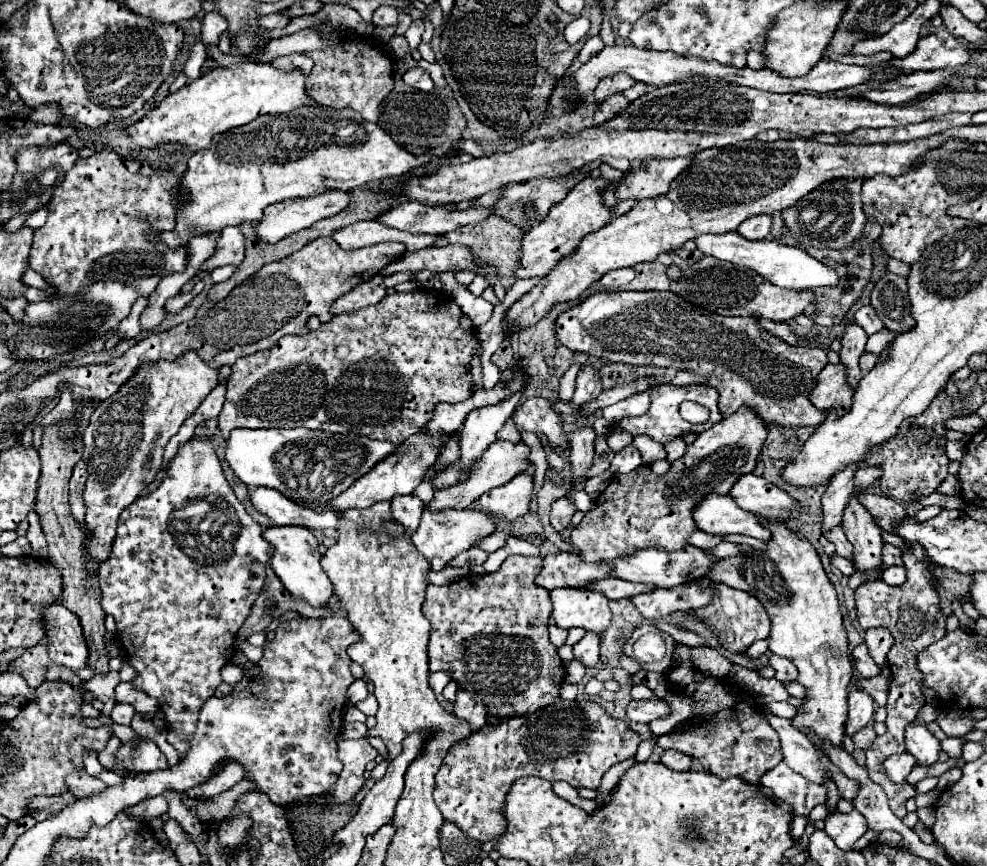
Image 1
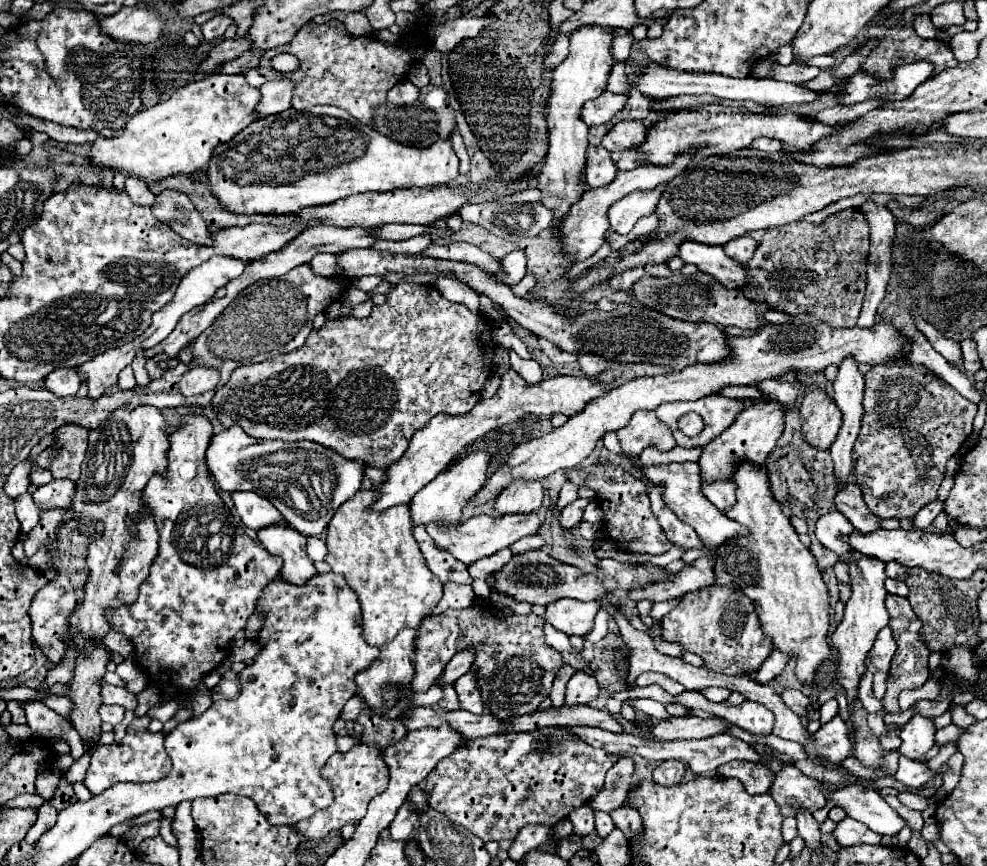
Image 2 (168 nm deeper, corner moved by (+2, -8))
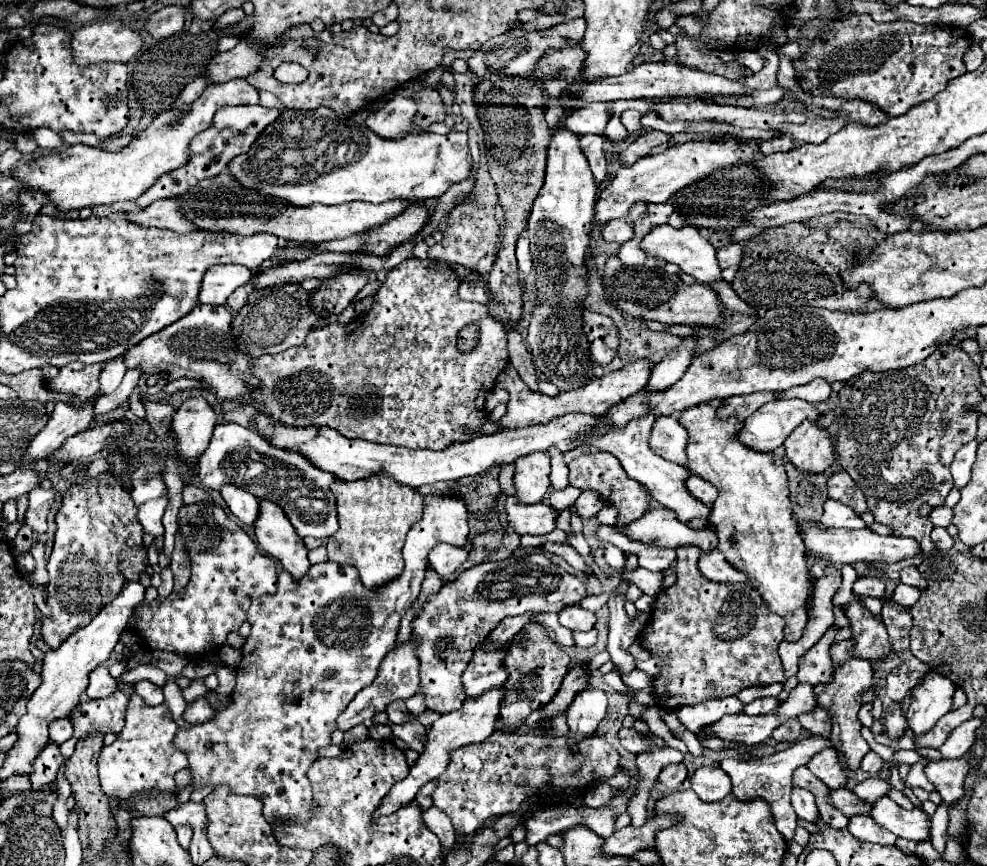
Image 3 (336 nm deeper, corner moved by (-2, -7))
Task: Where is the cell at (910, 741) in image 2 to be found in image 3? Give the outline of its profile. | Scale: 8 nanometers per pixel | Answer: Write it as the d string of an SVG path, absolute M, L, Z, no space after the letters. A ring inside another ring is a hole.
M928 671L928 675L924 675L912 691L910 707L906 711L910 729L916 735L928 733L936 721L952 709L954 691L956 685L948 677Z

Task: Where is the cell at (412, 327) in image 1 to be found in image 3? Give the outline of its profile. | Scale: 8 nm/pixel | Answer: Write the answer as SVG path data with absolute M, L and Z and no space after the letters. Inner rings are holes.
M410 257L394 267L388 273L386 283L378 289L372 309L366 315L348 325L332 323L324 329L314 329L308 333L306 343L278 355L262 355L256 359L252 369L262 381L262 389L248 393L242 401L224 403L224 419L254 431L252 415L264 411L286 425L328 425L348 439L432 451L442 451L452 443L472 439L468 431L482 435L480 427L486 419L486 391L494 387L498 373L508 365L506 329L488 315L486 305L468 303L456 297L456 289L460 287L456 275L448 275L448 271L428 271L424 263L440 261ZM468 323L478 323L482 327L480 341L474 351L460 353L456 349L456 337Z

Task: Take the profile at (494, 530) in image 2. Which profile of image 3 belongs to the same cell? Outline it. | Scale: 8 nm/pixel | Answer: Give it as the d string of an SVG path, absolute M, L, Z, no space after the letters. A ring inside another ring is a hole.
M514 495L506 499L506 515L508 523L520 533L530 535L546 535L556 529L556 517L558 511L554 511L546 503L536 505L524 505Z

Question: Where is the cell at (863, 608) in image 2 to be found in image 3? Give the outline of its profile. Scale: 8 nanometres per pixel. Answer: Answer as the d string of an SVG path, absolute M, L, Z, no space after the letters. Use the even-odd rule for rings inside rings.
M840 641L836 645L830 647L830 655L832 655L832 661L834 661L834 677L832 677L832 683L828 685L816 685L814 687L814 693L818 697L818 703L820 707L824 707L828 713L830 713L830 719L832 719L832 747L842 755L844 759L844 765L848 771L856 771L860 767L860 761L862 757L870 751L868 743L862 739L860 735L860 721L858 721L858 709L860 709L860 703L856 701L856 697L870 689L874 685L874 669L870 667L870 663L866 659L856 659L850 655L850 645L852 641Z

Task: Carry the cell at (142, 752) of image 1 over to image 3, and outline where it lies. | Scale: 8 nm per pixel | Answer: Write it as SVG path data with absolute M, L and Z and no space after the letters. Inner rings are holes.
M132 693L128 707L126 707L126 725L122 733L116 737L112 745L106 745L98 757L98 773L102 791L114 799L128 799L128 795L136 795L136 791L160 791L156 799L144 799L144 803L136 803L134 815L164 815L166 811L176 809L178 797L164 795L164 791L172 791L176 787L174 775L180 769L188 767L188 759L184 759L182 751L172 747L172 739L176 737L178 725L172 719L170 709L162 703L150 707L142 701L138 693Z

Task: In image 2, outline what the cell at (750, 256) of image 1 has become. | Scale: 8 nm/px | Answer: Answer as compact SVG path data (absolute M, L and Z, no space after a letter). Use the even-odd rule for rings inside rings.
M682 242L678 256L688 264L696 264L702 272L718 278L726 288L744 288L752 280L748 268L728 258L724 248L700 242Z

